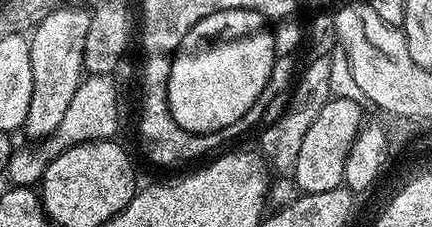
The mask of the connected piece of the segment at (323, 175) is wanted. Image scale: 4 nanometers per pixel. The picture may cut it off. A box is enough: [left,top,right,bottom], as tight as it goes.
[293,95,365,195]

